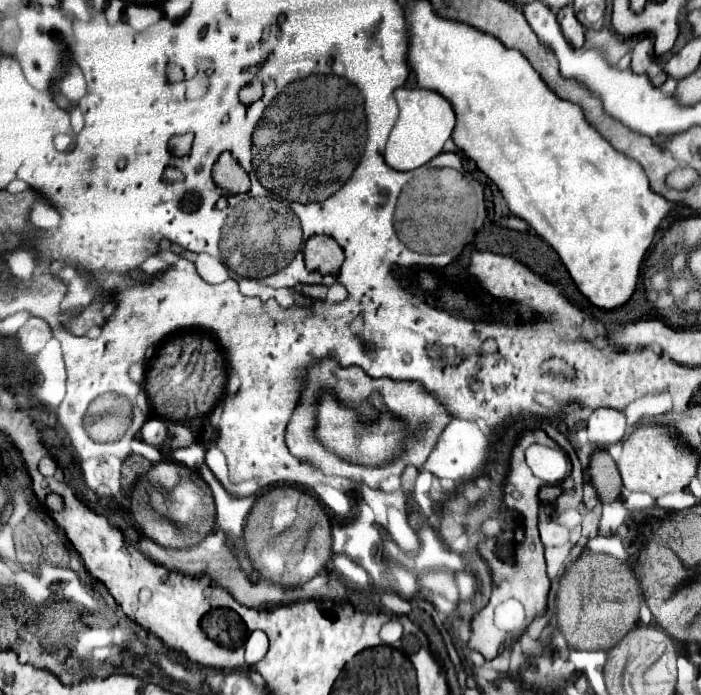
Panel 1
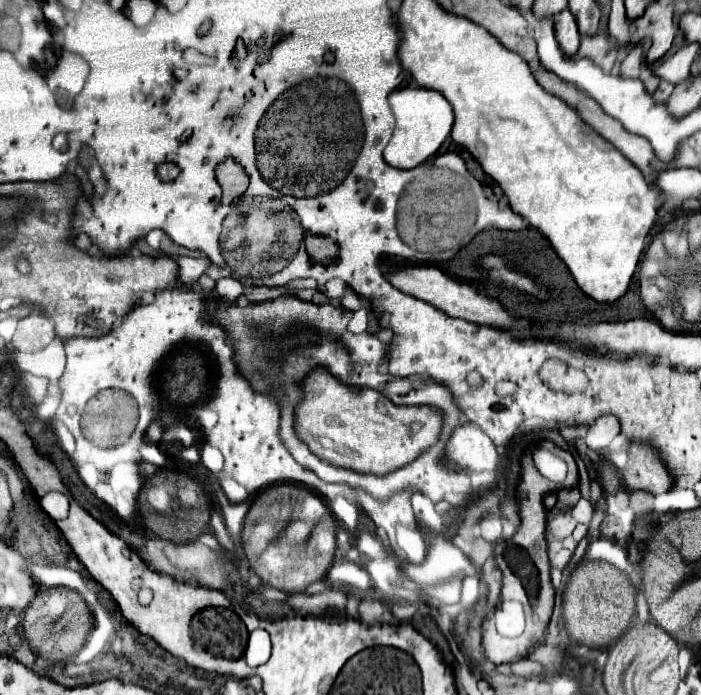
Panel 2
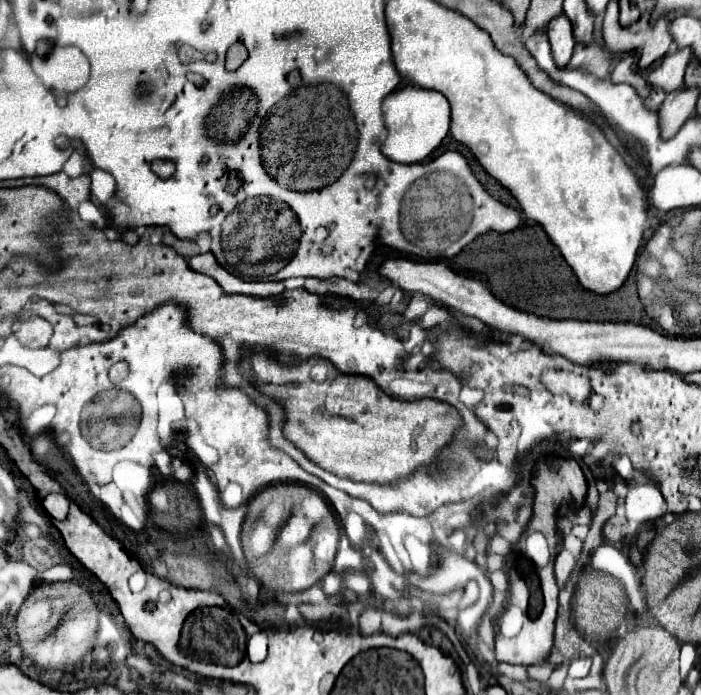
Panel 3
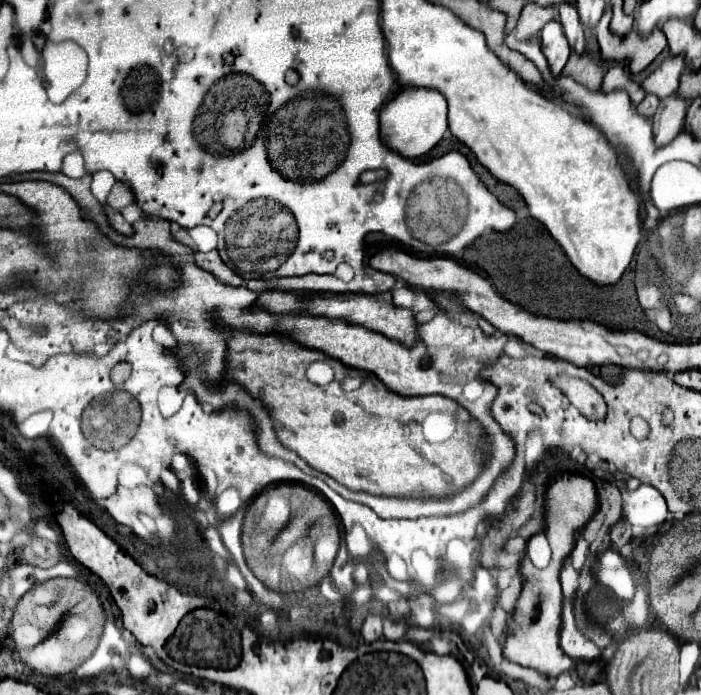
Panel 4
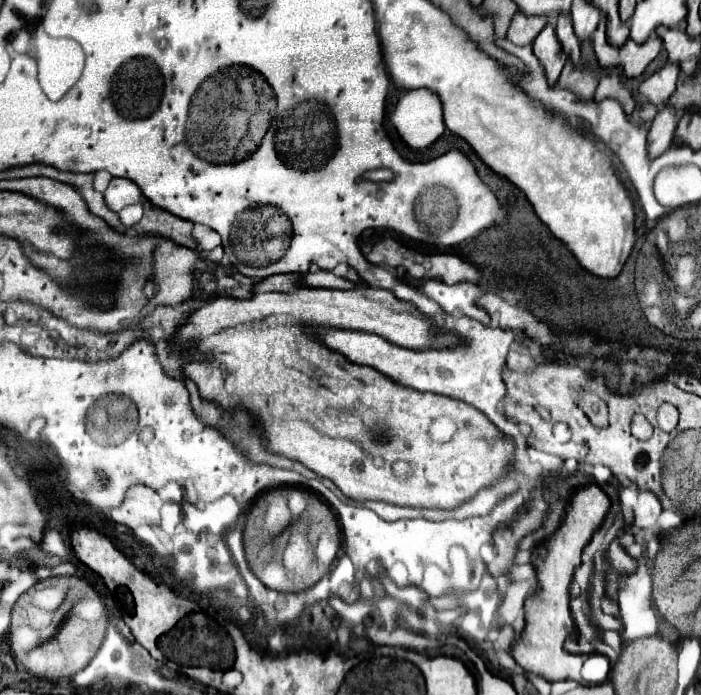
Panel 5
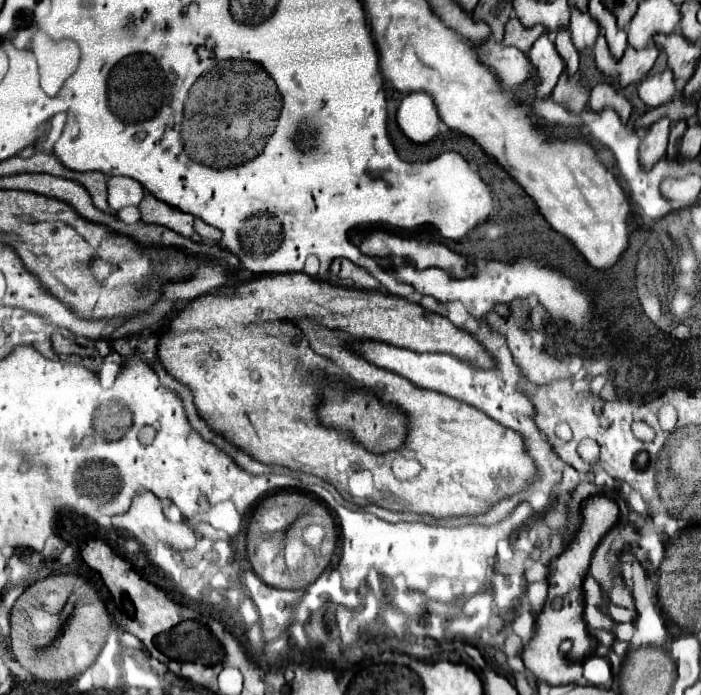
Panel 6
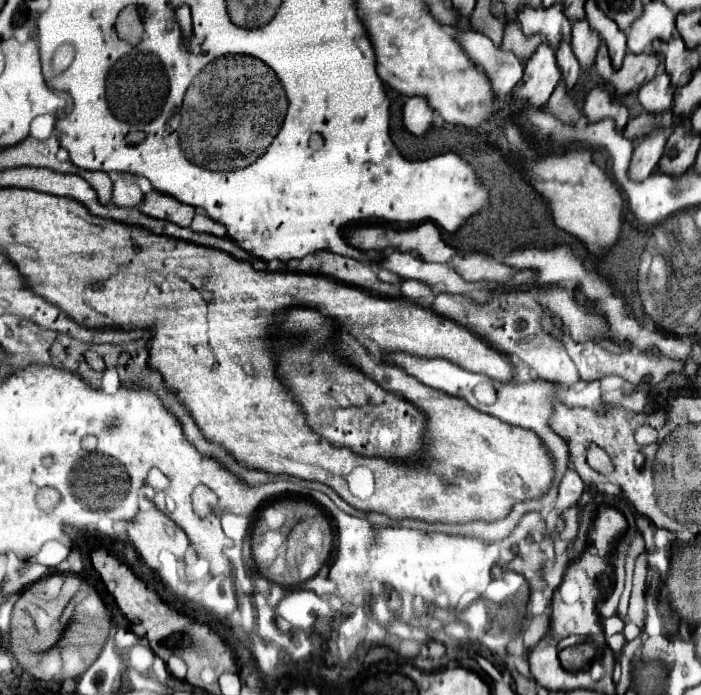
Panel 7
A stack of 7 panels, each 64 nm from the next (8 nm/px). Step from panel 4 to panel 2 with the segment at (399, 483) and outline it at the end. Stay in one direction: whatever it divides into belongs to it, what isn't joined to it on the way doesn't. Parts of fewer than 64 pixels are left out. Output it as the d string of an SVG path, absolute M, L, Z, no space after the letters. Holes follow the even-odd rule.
M318 370L306 378L304 400L296 410L296 432L314 454L362 474L384 476L406 466L438 440L440 428L442 416L432 408L398 408L376 390L352 390Z

